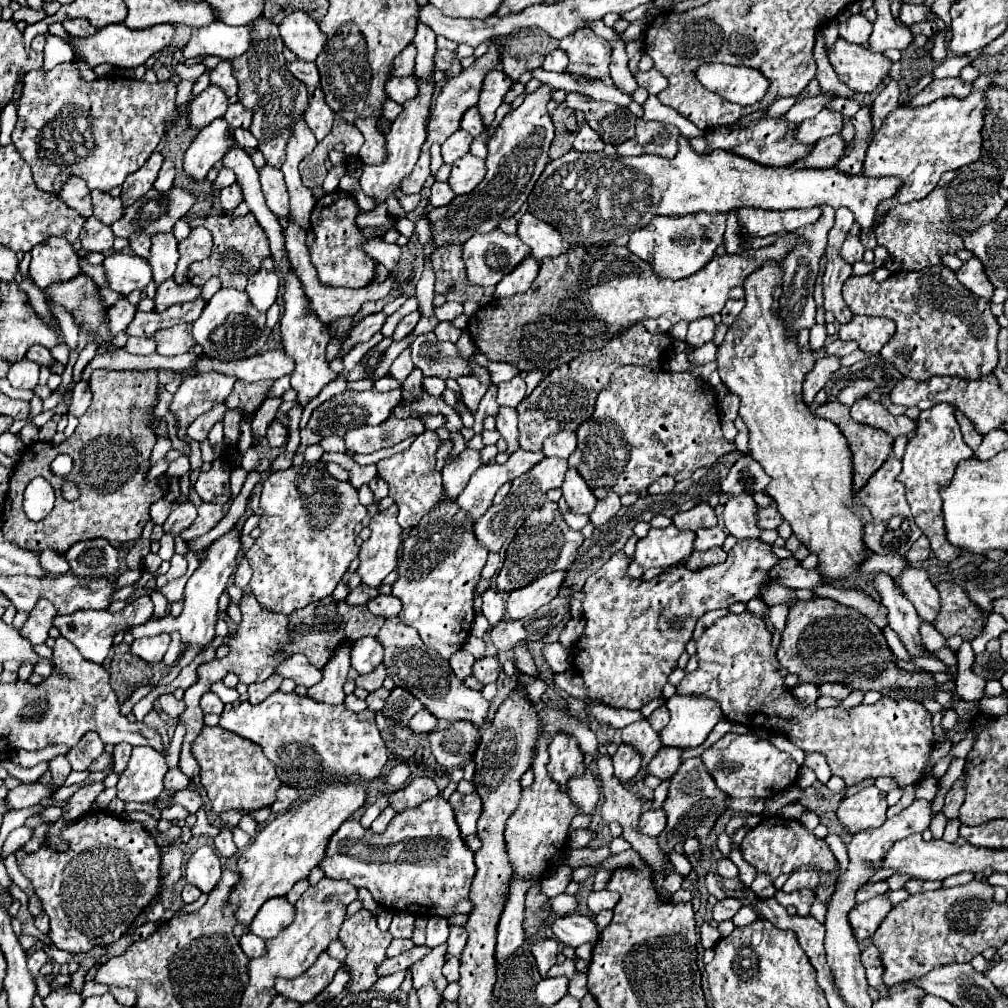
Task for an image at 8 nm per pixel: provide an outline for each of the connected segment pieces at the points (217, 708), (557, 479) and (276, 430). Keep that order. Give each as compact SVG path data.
M206 692L206 694L202 696L202 700L200 700L200 708L202 708L204 714L208 714L208 712L212 712L212 714L222 714L224 704L222 704L222 700L220 700L214 692Z
M542 458L542 462L538 462L536 466L532 466L524 476L516 478L512 482L512 490L510 494L504 498L502 504L498 506L490 506L482 518L478 518L476 526L474 526L474 532L476 532L476 538L478 542L482 542L484 548L488 548L490 552L500 552L500 548L504 546L504 542L508 540L510 532L514 532L522 522L524 522L524 516L528 516L534 506L540 504L540 500L546 496L546 492L550 488L556 488L556 486L562 486L564 482L564 474L568 470L568 462L564 458Z
M272 420L270 422L270 426L268 426L268 432L266 432L266 440L268 440L268 444L270 446L286 446L286 442L288 442L288 430L286 430L286 426L284 424L280 424L278 420Z

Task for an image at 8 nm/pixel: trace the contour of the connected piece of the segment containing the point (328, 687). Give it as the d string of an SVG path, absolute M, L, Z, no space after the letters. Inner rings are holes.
M342 644L326 664L322 682L308 688L308 696L316 702L344 702L344 682L350 670L350 644Z

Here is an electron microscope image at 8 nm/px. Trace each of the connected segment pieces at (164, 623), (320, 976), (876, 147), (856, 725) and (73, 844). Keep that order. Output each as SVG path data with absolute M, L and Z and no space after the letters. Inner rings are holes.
M230 530L228 534L224 534L222 538L218 538L210 548L206 548L206 558L200 562L198 570L190 576L186 590L184 590L184 610L178 618L166 616L161 619L152 618L145 624L135 626L130 629L133 637L143 638L155 636L161 633L172 633L172 630L178 630L182 634L182 642L186 646L208 646L214 636L216 636L216 620L218 620L218 598L226 588L228 578L234 574L236 570L236 554L240 550L240 532Z
M322 952L318 956L318 960L314 962L314 966L310 966L304 974L300 974L298 978L292 978L292 980L278 978L274 988L284 998L306 1004L306 1002L314 1000L332 982L338 968L340 968L340 962L330 958L328 952Z
M974 90L968 98L938 98L936 102L920 108L894 110L874 134L872 144L864 158L864 176L896 176L904 184L896 198L882 202L880 214L886 214L898 202L914 202L926 198L938 184L940 176L948 170L958 170L974 160L980 160L982 152L982 122L986 114L986 98L982 90Z
M748 610L718 618L696 640L700 666L676 686L678 694L708 696L722 706L730 722L782 734L804 754L824 754L832 774L840 776L846 786L866 778L890 776L900 788L906 788L932 776L934 766L928 766L928 760L936 746L934 726L932 714L922 704L882 696L876 704L858 704L850 710L842 706L800 706L784 684L788 672L778 662L770 642L772 634L764 620Z
M88 812L74 826L66 828L64 836L70 842L66 852L58 852L40 844L38 852L26 854L22 848L16 850L18 866L22 874L32 882L36 896L42 902L42 910L50 918L50 938L56 948L70 954L88 952L94 946L108 946L118 940L138 918L144 906L148 906L160 886L158 868L160 868L160 850L150 836L150 832L132 820L120 820L106 812Z

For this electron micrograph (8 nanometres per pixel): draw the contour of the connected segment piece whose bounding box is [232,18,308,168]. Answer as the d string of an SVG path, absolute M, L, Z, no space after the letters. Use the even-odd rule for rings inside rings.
M256 18L250 28L254 30L254 42L250 42L250 50L232 60L234 78L238 80L238 100L254 112L250 132L258 138L258 150L264 154L266 164L280 168L286 158L286 142L292 132L292 124L308 108L308 90L286 68L282 54L284 42L280 40L278 26L266 18Z

